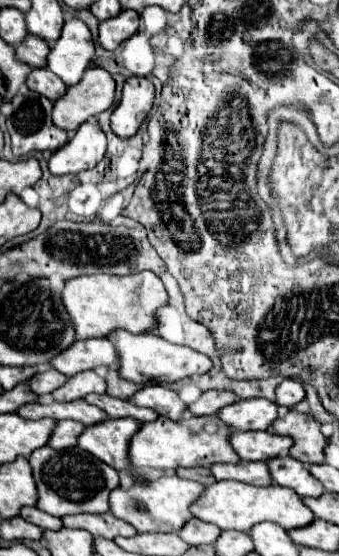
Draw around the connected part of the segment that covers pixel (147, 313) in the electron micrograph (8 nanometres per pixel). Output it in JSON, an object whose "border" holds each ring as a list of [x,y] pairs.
{"border":[[[141,271],[127,277],[83,275],[69,279],[63,289],[63,303],[77,329],[77,339],[109,337],[115,329],[129,333],[149,333],[155,329],[155,313],[169,301],[163,281],[153,271]]]}

